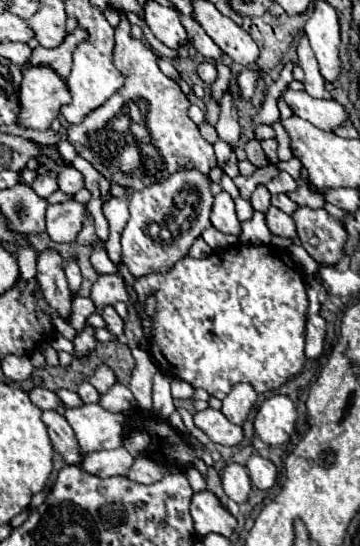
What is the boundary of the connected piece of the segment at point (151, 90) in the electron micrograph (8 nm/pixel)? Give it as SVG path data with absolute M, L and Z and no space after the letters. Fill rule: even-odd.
M121 17L119 25L115 27L113 47L113 65L125 77L125 85L105 105L91 111L91 115L87 115L83 123L71 125L67 141L75 147L77 155L87 159L109 183L121 185L129 193L149 187L153 183L161 183L179 169L197 169L203 175L209 175L209 169L217 165L213 145L201 137L197 125L187 117L187 109L191 105L189 99L173 79L161 73L153 49L129 35L129 27L131 23L127 21L127 17Z

